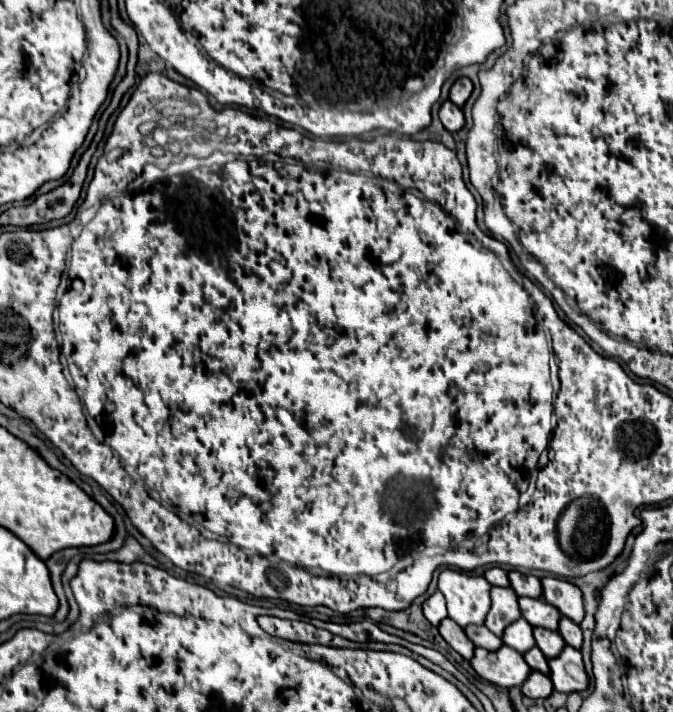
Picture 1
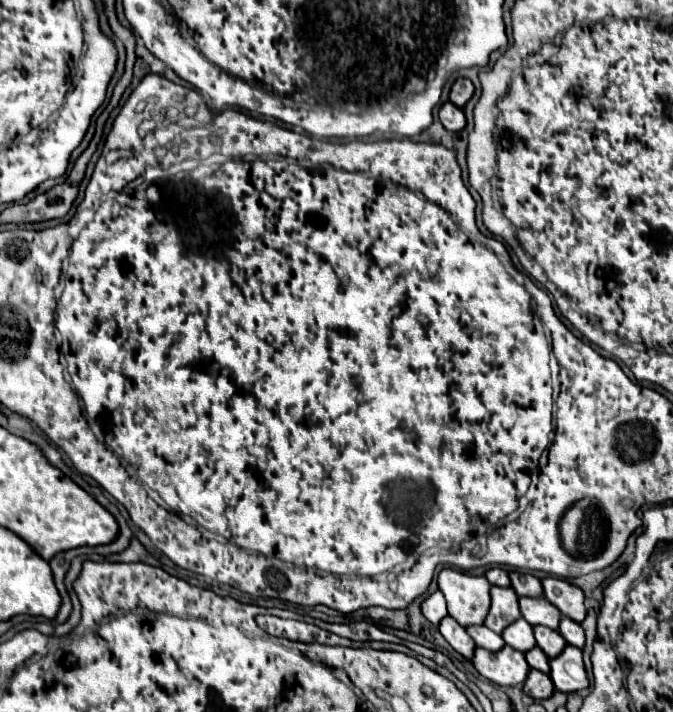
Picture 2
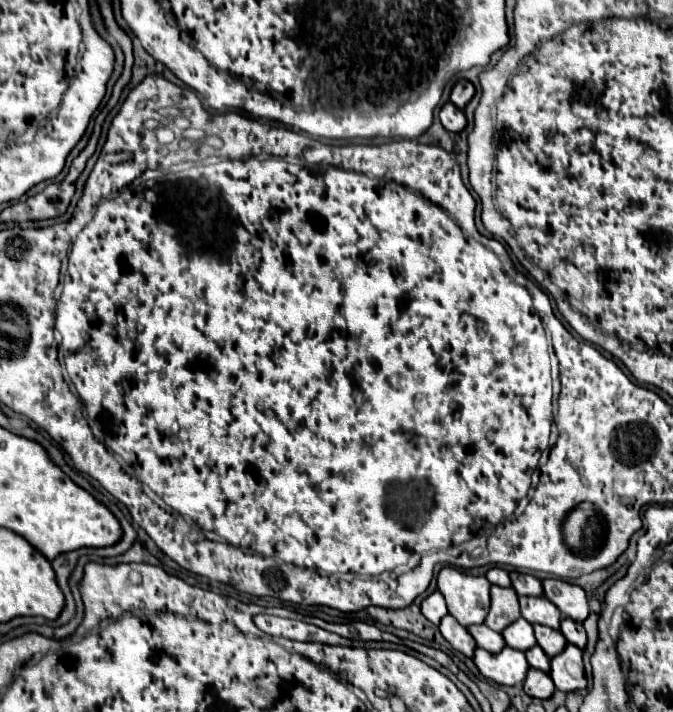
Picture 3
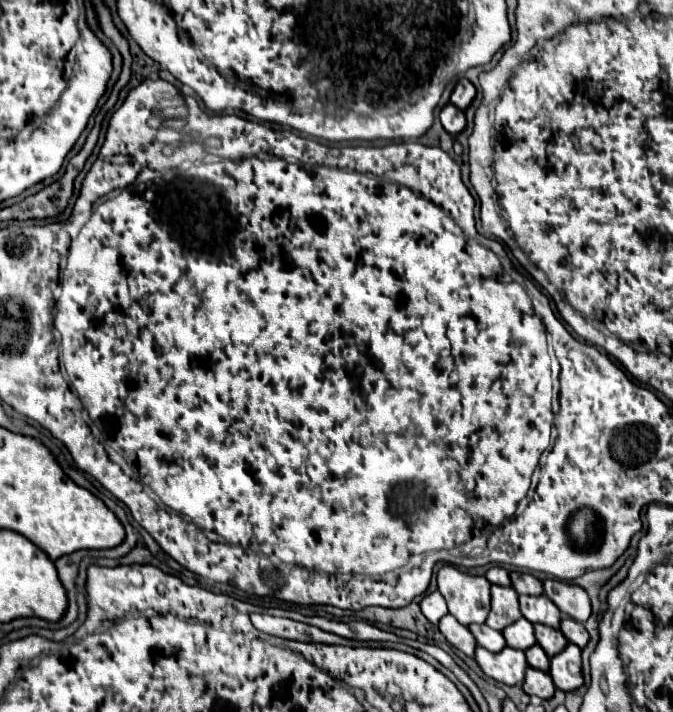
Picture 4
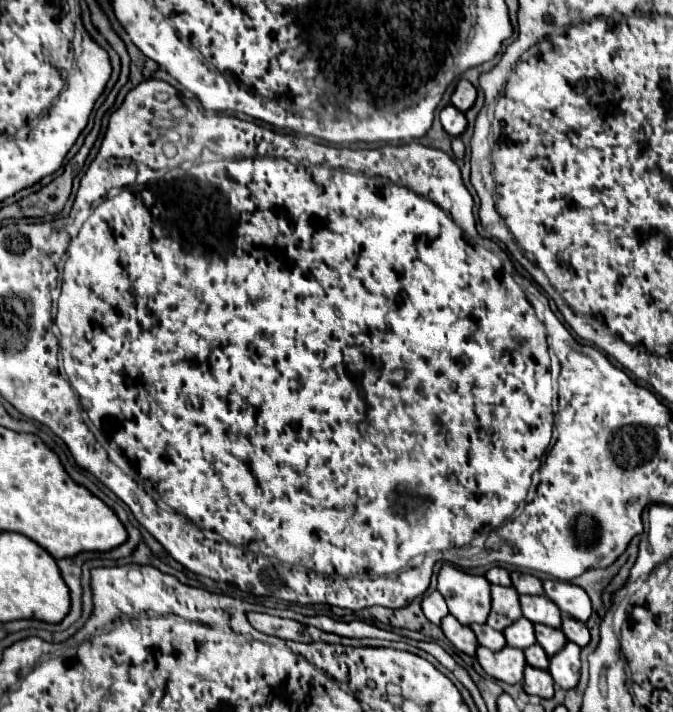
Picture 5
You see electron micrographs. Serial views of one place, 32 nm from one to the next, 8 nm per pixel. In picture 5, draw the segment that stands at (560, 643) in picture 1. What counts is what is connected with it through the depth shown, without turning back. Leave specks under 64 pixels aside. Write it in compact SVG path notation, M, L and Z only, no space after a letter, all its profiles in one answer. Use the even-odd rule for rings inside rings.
M536 624L534 630L536 630L538 644L544 648L544 652L548 656L554 656L556 652L560 652L566 646L566 642L568 642L566 636L564 636L564 632L560 632L558 628L550 628L550 626L544 626L544 624Z

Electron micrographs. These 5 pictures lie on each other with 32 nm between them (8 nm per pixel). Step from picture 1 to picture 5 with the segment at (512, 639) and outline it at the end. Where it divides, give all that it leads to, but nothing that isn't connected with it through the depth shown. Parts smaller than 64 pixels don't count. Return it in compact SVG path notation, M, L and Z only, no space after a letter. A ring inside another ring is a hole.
M520 618L514 624L510 624L504 630L504 636L506 636L508 646L520 648L520 650L526 650L528 646L532 646L536 642L536 638L534 638L534 624L530 620L526 620L526 618Z

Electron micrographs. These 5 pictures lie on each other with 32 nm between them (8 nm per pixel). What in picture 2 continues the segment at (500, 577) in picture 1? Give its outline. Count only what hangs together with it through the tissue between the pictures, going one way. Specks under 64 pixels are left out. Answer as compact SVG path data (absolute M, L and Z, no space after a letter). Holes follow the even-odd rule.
M490 568L486 572L486 578L490 584L494 586L510 586L510 578L508 578L508 572L502 570L502 568Z

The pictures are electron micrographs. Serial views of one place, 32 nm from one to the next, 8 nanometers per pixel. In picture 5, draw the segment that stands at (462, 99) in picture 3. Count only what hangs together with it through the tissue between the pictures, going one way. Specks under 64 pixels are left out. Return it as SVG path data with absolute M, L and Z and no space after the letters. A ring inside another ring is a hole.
M462 78L462 80L458 82L454 94L452 94L452 104L454 104L458 110L466 112L466 110L474 104L474 100L476 100L476 88L474 88L468 80Z

